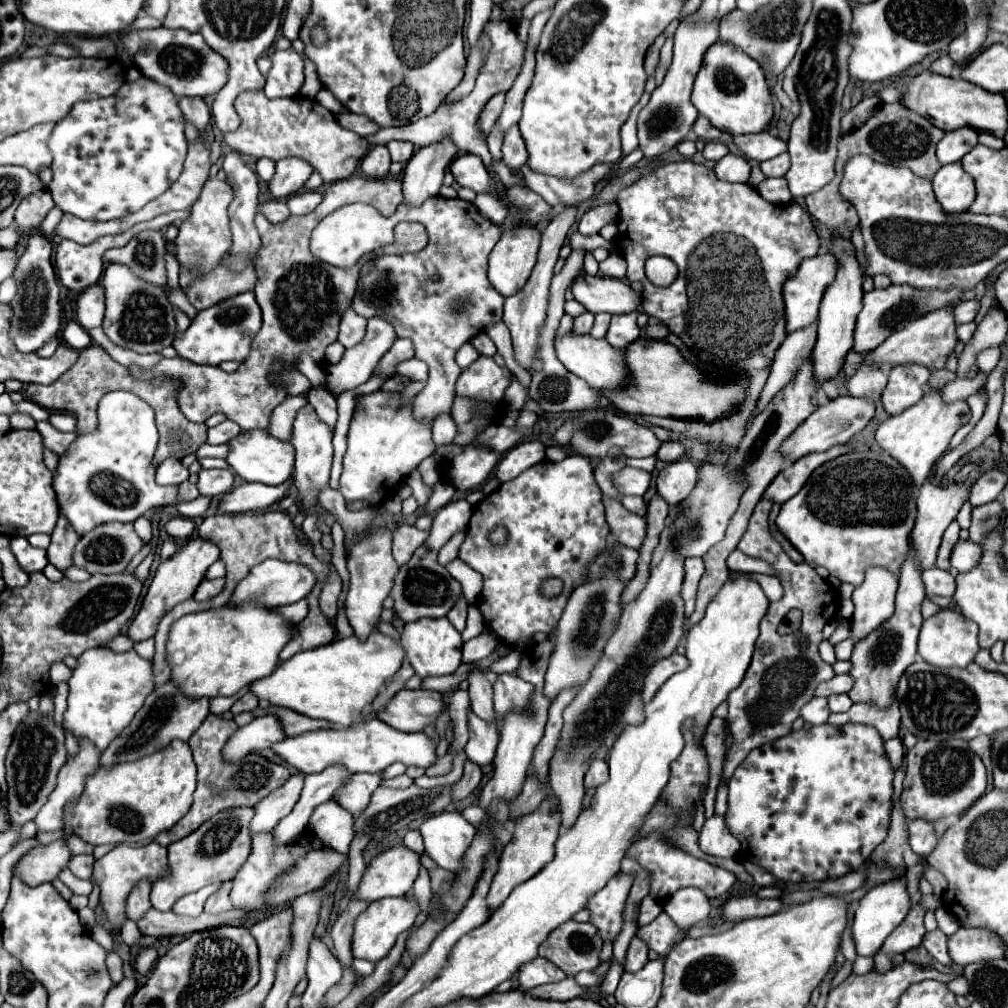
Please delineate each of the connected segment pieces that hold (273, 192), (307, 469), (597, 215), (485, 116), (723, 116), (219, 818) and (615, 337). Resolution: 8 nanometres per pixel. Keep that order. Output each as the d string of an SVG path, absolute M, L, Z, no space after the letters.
M286 157L276 161L276 173L274 177L268 181L268 191L272 199L286 199L294 193L298 193L306 179L310 177L314 169L298 157Z
M304 405L296 413L292 445L295 449L295 479L293 483L298 487L300 497L302 497L302 507L306 509L316 503L320 489L324 489L328 485L330 467L332 467L332 427L328 427L326 423L322 423L318 419L312 405Z
M616 202L606 203L606 205L596 205L590 211L586 211L580 219L578 231L582 235L594 235L598 233L604 225L616 223L618 215L618 205Z
M498 93L498 95L494 95L494 97L486 103L486 107L484 107L484 111L482 111L482 117L480 117L480 129L482 129L486 135L492 131L492 125L494 125L496 119L500 117L502 107L504 107L504 99L506 99L506 93Z
M716 41L706 49L702 67L694 81L692 103L716 129L730 135L760 133L772 119L772 99L760 65L732 43Z
M236 807L216 813L212 819L204 821L196 831L188 837L172 843L168 847L168 863L170 863L170 877L158 879L152 885L150 901L152 907L158 911L170 911L172 905L184 897L186 893L194 893L210 883L230 881L244 865L250 855L252 833L250 833L250 819L254 815L254 807Z
M630 311L630 313L616 313L612 315L612 323L606 333L606 341L616 347L624 349L628 343L636 341L640 335L640 329L636 325L636 317L640 311Z

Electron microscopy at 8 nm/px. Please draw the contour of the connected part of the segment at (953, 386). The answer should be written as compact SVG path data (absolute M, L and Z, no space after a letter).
M980 371L974 379L956 379L952 383L948 383L942 393L944 393L944 399L946 401L958 401L958 399L968 399L972 393L976 393L984 383L986 383L986 373Z

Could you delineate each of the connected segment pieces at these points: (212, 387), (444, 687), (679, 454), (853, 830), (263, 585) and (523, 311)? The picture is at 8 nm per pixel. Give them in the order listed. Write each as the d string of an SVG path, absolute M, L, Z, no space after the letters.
M348 177L342 181L332 183L326 193L324 193L324 201L320 203L320 207L316 207L312 213L300 215L300 217L292 217L288 219L288 223L280 223L280 225L272 225L268 223L268 219L264 219L264 215L256 215L256 229L260 233L262 239L262 247L256 255L256 301L264 313L264 323L260 333L254 337L252 341L252 351L248 355L248 359L238 367L238 371L234 373L224 373L218 367L210 367L210 365L194 365L192 361L186 361L182 357L176 359L162 359L156 367L152 369L140 369L140 367L130 367L132 375L144 377L144 379L152 379L152 377L176 377L182 381L182 389L178 393L178 405L182 409L182 413L196 423L204 423L210 415L214 413L224 413L228 419L236 421L240 428L244 430L250 429L266 429L270 423L270 415L272 411L286 401L288 391L286 391L286 383L280 383L280 373L284 373L284 369L288 367L296 367L298 357L302 353L308 353L314 361L324 361L324 351L330 343L336 341L338 335L338 325L340 319L344 315L344 311L348 311L352 307L352 299L356 295L356 285L358 285L358 277L360 277L360 267L362 263L358 263L352 269L336 269L332 265L326 265L324 261L316 259L310 249L308 249L308 241L310 241L310 233L312 229L334 209L340 209L344 205L350 203L368 203L374 209L378 209L384 217L394 215L396 207L402 201L402 187L400 187L400 179L398 177L388 177L388 179L364 179L364 177Z
M448 675L441 677L426 677L420 685L420 689L432 689L442 694L450 692L458 686L463 680L467 679L467 675Z
M668 441L668 443L662 443L660 451L656 453L656 457L664 463L674 463L678 459L684 457L684 445L680 441Z
M822 723L822 725L814 725L810 729L792 731L776 741L770 741L758 749L752 749L750 755L744 759L744 763L740 763L740 767L736 767L734 775L728 781L730 793L728 793L728 811L726 811L724 819L726 819L730 833L738 841L742 841L742 849L748 851L748 861L754 865L760 865L764 871L772 873L774 879L784 881L784 883L814 883L814 881L836 879L836 877L842 877L850 871L856 871L862 865L866 865L872 851L886 839L888 827L890 827L892 793L894 793L892 779L894 779L894 769L884 751L884 739L880 737L880 733L874 727L856 725L856 723L846 723L846 725Z
M266 559L264 563L252 567L252 571L244 577L244 581L238 583L230 603L236 605L236 603L242 603L246 599L258 599L264 605L282 607L282 605L296 603L296 601L304 599L314 589L314 585L316 585L316 575L306 565L280 561L280 559Z
M568 207L564 209L562 213L558 213L546 227L546 231L542 233L542 245L540 245L540 251L538 251L538 261L536 261L536 267L528 279L528 283L516 293L516 295L510 295L504 303L504 323L506 327L510 329L510 335L512 335L512 343L514 343L514 359L518 361L520 367L524 367L530 375L538 373L540 371L540 357L538 357L538 351L540 351L540 327L544 325L546 321L546 311L548 311L548 299L550 299L550 279L554 275L554 263L558 259L558 251L566 239L566 233L570 229L570 225L574 223L574 215L576 215L576 209L574 207Z

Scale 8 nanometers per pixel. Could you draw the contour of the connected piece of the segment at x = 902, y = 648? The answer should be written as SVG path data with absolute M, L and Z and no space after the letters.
M912 553L908 555L902 573L900 573L900 587L896 593L896 611L894 615L880 625L872 635L866 639L858 641L854 645L852 653L852 671L850 675L854 677L854 687L848 693L854 703L876 703L878 707L888 707L892 699L892 691L900 679L900 675L906 671L908 665L912 665L914 655L916 655L916 643L918 643L918 633L922 625L922 615L920 615L920 603L924 601L924 585L920 579L920 571L916 569L916 563L912 559Z

